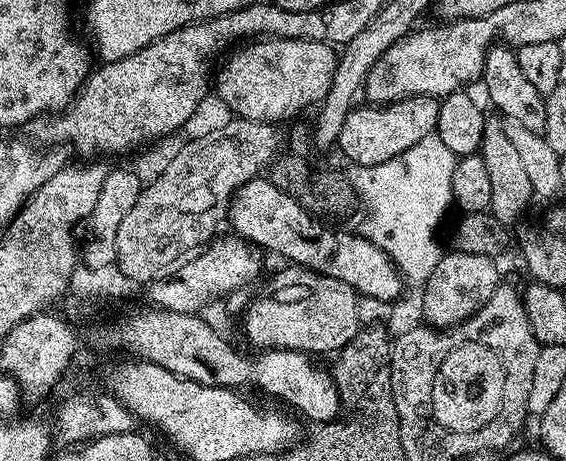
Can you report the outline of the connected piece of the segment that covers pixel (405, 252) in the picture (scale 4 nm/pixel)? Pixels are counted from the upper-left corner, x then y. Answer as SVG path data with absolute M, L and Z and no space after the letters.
M434 133L422 137L416 145L410 145L404 153L390 157L388 161L366 166L353 166L350 171L352 190L355 198L364 202L364 220L358 227L359 234L368 239L382 253L389 256L397 270L403 276L403 282L423 285L430 277L431 271L438 265L442 256L440 243L435 239L436 230L448 210L453 210L452 186L454 185L454 169L458 156L450 153L446 141L442 141Z

